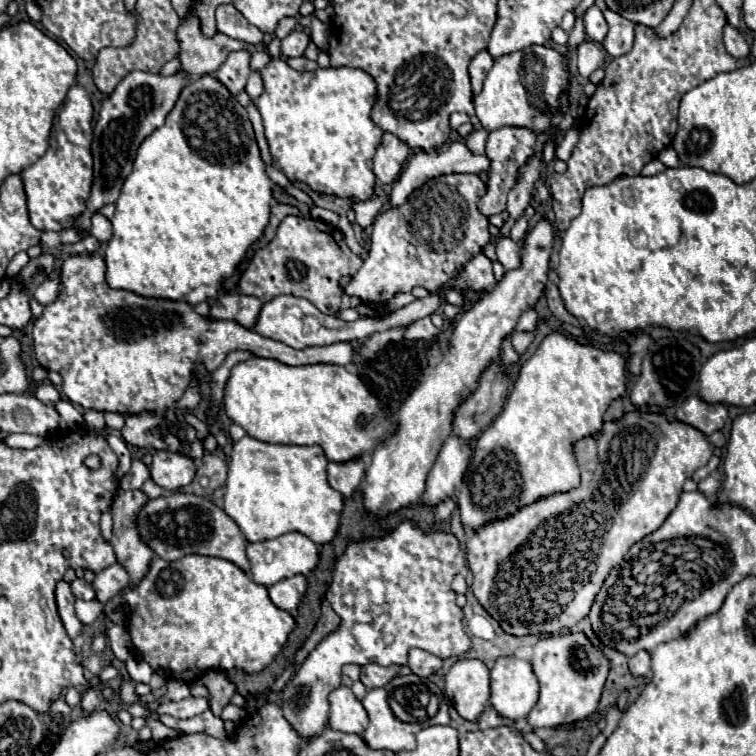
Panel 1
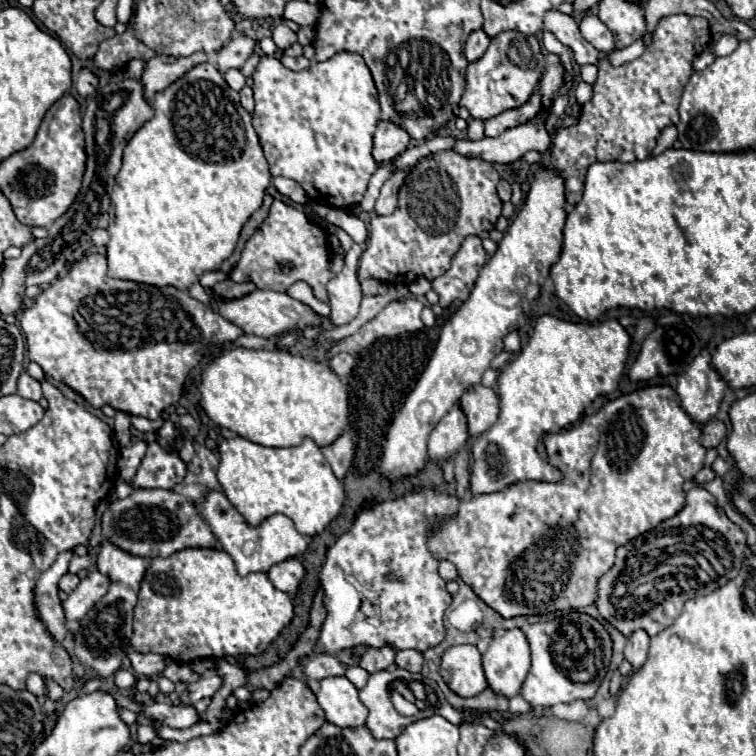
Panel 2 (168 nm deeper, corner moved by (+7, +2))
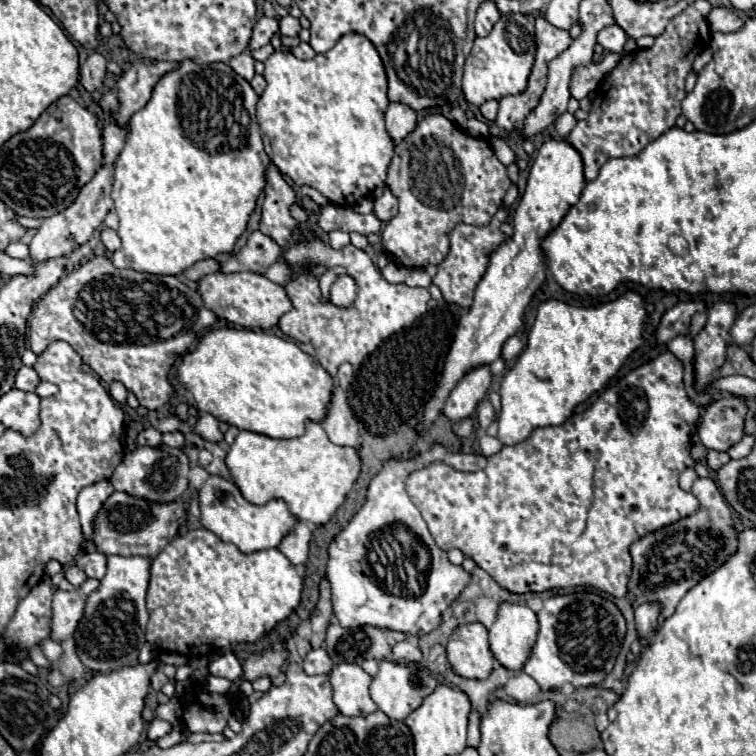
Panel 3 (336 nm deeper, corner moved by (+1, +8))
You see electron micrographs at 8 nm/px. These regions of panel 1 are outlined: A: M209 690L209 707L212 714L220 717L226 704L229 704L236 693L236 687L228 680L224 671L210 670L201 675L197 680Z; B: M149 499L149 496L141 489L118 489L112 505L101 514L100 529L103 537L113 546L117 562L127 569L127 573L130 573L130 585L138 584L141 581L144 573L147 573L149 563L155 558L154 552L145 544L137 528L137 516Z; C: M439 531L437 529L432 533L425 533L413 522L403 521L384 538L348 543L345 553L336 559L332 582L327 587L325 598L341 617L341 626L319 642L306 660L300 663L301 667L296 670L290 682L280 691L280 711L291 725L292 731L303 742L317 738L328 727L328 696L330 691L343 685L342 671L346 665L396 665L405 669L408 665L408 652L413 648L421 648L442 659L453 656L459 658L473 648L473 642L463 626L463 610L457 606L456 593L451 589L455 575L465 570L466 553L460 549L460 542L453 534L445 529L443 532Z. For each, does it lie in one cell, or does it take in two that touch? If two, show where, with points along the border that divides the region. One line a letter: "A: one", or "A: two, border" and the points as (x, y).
A: one
B: two, border (111, 507), (112, 525), (110, 540)
C: one

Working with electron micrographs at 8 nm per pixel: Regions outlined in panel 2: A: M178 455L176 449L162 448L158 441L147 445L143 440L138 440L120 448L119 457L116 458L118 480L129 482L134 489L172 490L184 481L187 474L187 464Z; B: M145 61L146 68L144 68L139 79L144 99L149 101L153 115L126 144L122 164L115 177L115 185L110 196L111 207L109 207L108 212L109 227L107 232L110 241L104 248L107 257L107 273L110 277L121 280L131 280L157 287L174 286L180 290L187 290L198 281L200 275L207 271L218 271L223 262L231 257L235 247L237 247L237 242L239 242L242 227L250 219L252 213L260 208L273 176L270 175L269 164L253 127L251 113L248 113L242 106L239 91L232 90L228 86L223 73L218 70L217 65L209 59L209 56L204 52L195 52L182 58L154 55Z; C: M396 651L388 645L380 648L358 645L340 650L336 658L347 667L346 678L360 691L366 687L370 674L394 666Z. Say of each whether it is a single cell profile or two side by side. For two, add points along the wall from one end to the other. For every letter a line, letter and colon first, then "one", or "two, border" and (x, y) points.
A: two, border (147, 445), (145, 454), (140, 459), (129, 481)
B: two, border (208, 60), (194, 65), (148, 100)
C: two, border (347, 668), (351, 665), (359, 665), (370, 673)

